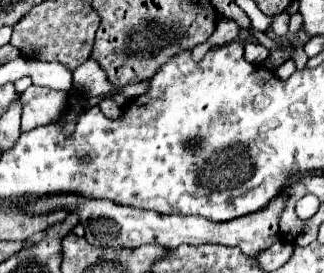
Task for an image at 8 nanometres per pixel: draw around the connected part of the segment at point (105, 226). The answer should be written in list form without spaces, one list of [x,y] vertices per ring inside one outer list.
[[[62,194],[62,196],[50,196],[50,198],[38,198],[30,200],[22,208],[26,208],[30,214],[42,214],[48,210],[60,210],[66,208],[68,212],[78,212],[80,224],[86,230],[86,240],[94,246],[120,246],[120,248],[138,248],[140,244],[160,244],[166,248],[178,248],[180,244],[222,244],[222,246],[236,246],[246,256],[258,256],[260,250],[270,248],[280,236],[278,232],[278,218],[282,212],[284,200],[282,196],[276,196],[264,210],[258,214],[242,216],[230,222],[210,222],[206,218],[194,218],[194,216],[164,216],[156,214],[152,210],[138,210],[130,206],[120,206],[110,200],[96,200],[86,198],[78,194]]]

